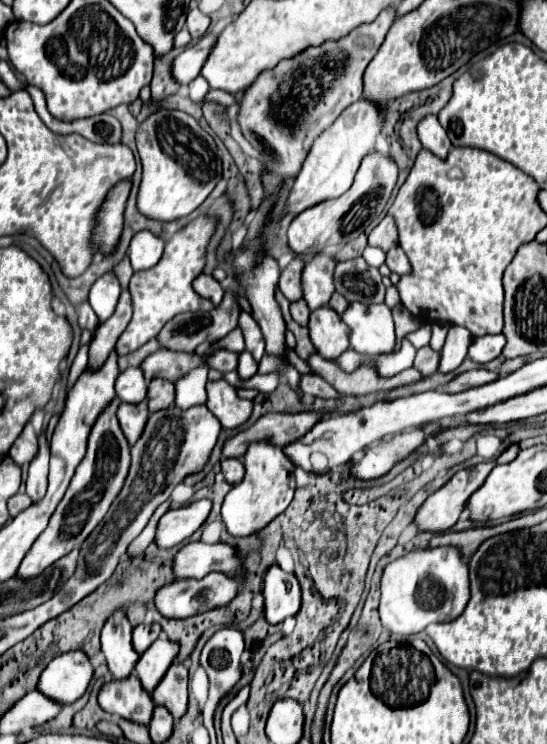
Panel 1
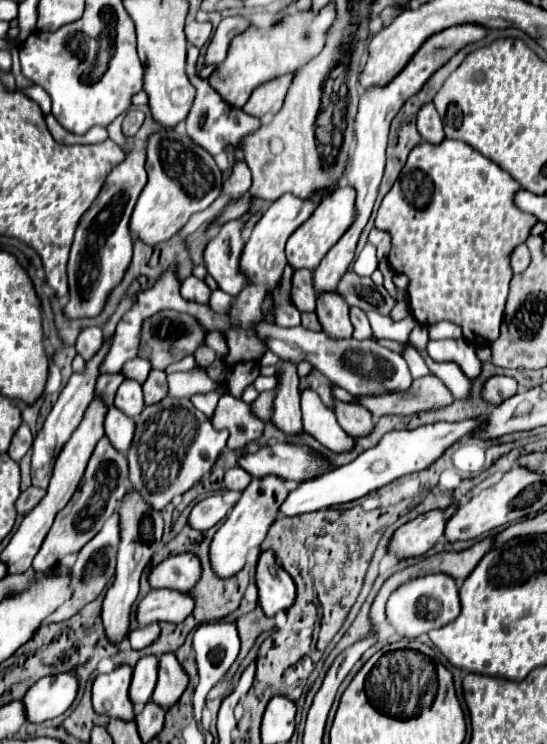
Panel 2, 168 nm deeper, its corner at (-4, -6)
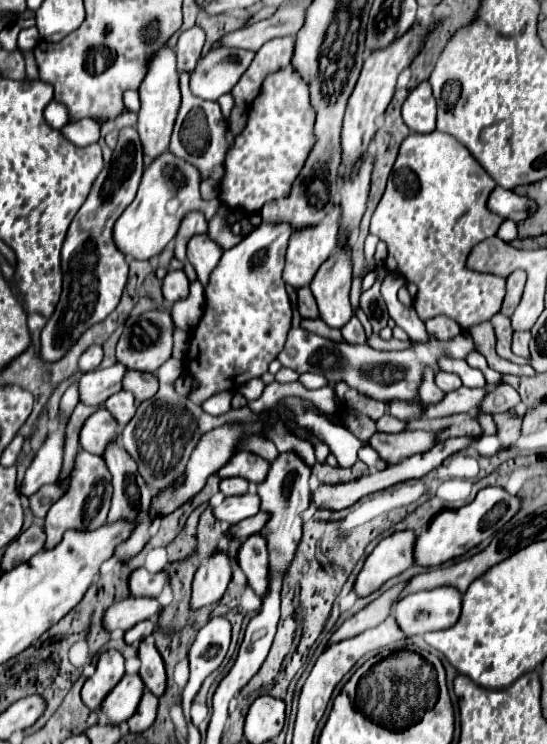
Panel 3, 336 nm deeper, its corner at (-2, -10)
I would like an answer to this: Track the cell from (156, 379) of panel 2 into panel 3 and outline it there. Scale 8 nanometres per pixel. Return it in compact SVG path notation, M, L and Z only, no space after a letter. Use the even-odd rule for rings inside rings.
M126 371L122 379L122 389L130 391L138 403L150 399L158 391L158 379L154 379L152 373L140 373L140 371Z

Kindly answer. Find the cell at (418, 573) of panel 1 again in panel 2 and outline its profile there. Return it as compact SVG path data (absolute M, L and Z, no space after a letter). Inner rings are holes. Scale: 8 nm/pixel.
M436 573L436 575L422 575L416 579L410 579L400 585L400 589L392 591L388 603L386 603L386 619L396 629L400 637L416 639L422 633L428 633L432 629L440 629L448 625L450 621L460 615L460 599L458 599L458 587L456 581L450 575Z

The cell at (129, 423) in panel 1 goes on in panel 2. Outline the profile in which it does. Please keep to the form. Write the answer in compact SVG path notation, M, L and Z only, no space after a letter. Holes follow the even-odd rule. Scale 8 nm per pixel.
M110 407L106 421L104 421L104 431L108 435L108 439L112 439L114 447L122 453L128 453L128 447L132 445L134 439L134 429L136 429L136 421L130 419L128 415L124 415L120 409Z

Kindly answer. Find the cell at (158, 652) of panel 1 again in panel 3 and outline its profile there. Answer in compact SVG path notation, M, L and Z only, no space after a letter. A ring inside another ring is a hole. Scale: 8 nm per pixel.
M126 673L122 681L104 697L98 713L102 713L110 725L120 725L134 715L134 707L138 707L142 691L142 679L138 679L136 673Z

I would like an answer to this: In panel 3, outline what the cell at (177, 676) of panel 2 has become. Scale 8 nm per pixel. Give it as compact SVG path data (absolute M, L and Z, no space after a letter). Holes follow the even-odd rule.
M144 639L138 647L138 657L140 657L140 671L138 675L144 681L144 687L150 689L156 697L160 697L166 689L166 669L164 661L154 647L152 639Z

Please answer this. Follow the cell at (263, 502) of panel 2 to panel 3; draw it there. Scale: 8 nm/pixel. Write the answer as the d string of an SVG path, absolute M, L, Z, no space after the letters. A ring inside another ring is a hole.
M222 551L214 553L208 559L208 567L200 567L192 581L192 597L190 597L190 609L196 611L204 607L206 603L218 601L230 579L232 579L232 563L236 561L236 553L222 555Z

